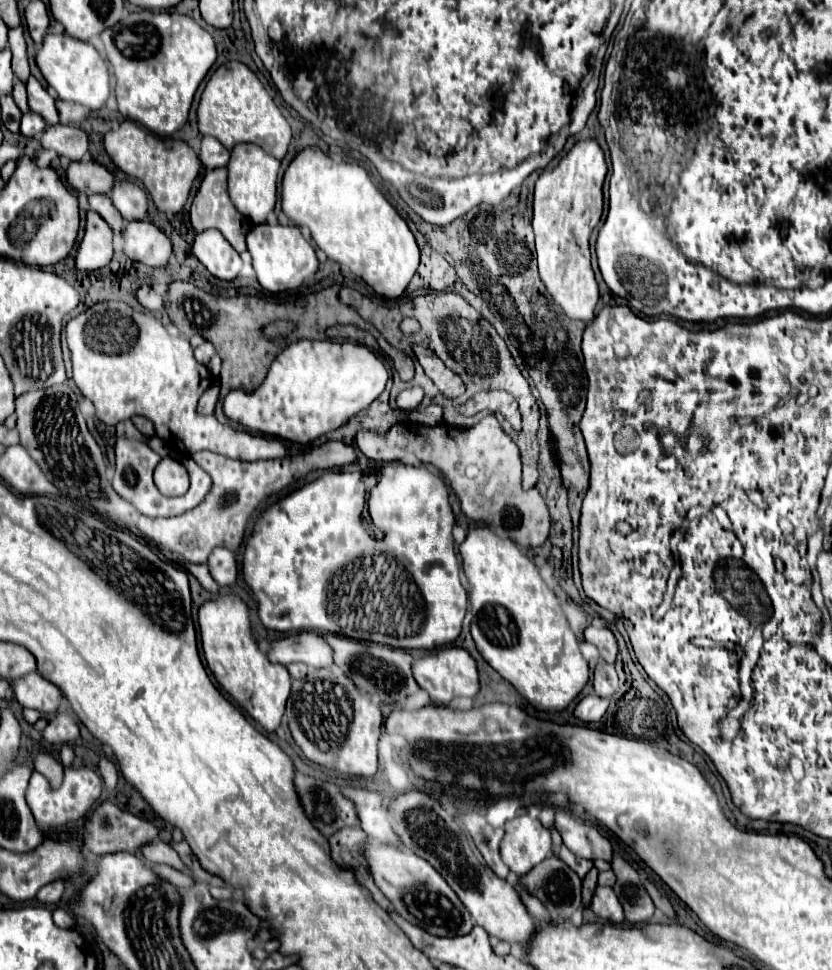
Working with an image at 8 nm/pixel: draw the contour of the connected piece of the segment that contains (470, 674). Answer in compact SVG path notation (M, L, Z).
M448 647L448 649L436 651L436 653L430 653L418 661L414 661L412 671L414 671L418 685L424 691L428 691L428 695L434 703L448 705L456 697L476 697L480 691L476 661L472 659L472 655L466 649L460 649L460 647Z

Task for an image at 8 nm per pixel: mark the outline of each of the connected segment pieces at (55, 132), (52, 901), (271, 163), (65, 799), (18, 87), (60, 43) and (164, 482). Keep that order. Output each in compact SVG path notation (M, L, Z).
M52 125L48 127L42 137L42 147L52 149L62 157L68 157L70 161L80 161L84 155L88 155L88 137L82 129L70 127L70 125Z
M53 881L44 885L44 887L38 891L36 899L38 899L40 903L46 903L46 905L58 905L58 901L61 900L64 890L64 881Z
M240 143L232 149L228 161L228 195L236 209L248 217L252 223L264 223L266 215L276 205L276 181L278 181L280 161L262 151L252 143Z
M88 767L66 769L64 771L64 783L56 791L50 789L50 785L48 785L44 775L34 771L28 783L26 803L28 803L28 807L34 813L34 819L36 819L38 827L50 829L50 827L56 827L56 825L62 825L62 823L76 821L76 819L84 817L84 813L96 803L100 793L102 793L102 777L98 773L94 773L92 769L88 769Z
M16 81L16 83L14 83L12 97L14 97L14 101L16 101L16 105L18 105L18 109L20 109L22 113L24 113L24 111L30 111L30 109L28 109L28 103L26 103L26 87L24 87L22 81Z
M48 33L44 37L42 47L36 53L36 65L50 87L56 89L58 97L64 101L80 103L92 111L100 109L110 95L110 73L106 61L98 55L98 51L80 39L72 39L70 35L54 35Z
M164 457L156 471L154 471L154 483L158 487L158 491L166 497L178 497L178 495L184 495L190 487L190 481L188 481L188 473L184 469L182 463L170 459L170 457Z

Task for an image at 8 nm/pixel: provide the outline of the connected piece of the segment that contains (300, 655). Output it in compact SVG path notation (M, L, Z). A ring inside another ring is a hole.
M296 633L284 639L276 639L270 643L268 659L272 663L290 665L290 663L306 663L310 667L328 667L332 665L332 649L318 633Z

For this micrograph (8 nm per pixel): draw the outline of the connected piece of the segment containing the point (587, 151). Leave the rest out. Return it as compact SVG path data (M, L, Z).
M578 141L572 151L554 167L552 171L544 171L536 183L534 191L534 235L536 235L536 253L538 253L538 269L540 277L550 291L552 299L564 309L570 319L592 321L594 307L598 303L598 283L594 279L594 271L590 267L590 249L588 239L592 229L598 225L602 217L602 183L606 177L606 161L604 153L596 141Z

